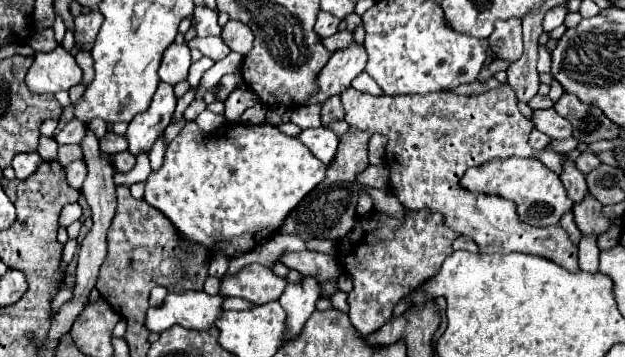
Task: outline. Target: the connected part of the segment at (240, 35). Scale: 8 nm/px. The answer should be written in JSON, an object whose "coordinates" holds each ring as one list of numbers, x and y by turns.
{"coordinates":[[229,20,225,26,223,26,223,42,233,50,233,52,239,52,239,54,247,54,253,46,253,40,255,36,251,34,251,28,249,26,243,26,243,22,235,22,235,20]]}

